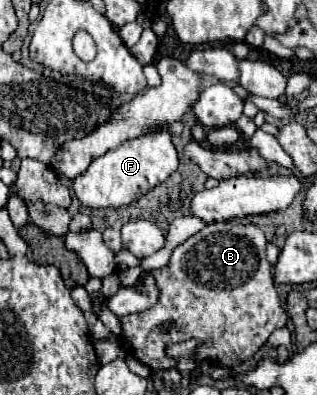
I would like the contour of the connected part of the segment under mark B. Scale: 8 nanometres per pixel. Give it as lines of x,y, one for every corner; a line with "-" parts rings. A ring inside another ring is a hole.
212,222
198,234
178,244
172,250
168,266
152,270
152,276
156,278
156,286
160,290
158,302
144,312
120,318
124,328
124,350
128,350
130,356
136,356
152,370
168,370
176,366
176,358
168,356
166,348
190,338
198,338
200,342
200,346
194,350
196,360
212,360
216,364
236,368
254,352
258,352
276,328
286,326
288,316
274,290
272,266
266,262
266,238
258,226
240,222

